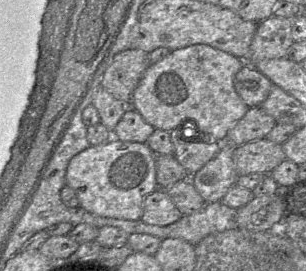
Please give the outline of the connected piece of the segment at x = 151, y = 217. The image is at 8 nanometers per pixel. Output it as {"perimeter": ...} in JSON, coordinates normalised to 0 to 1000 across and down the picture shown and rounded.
{"perimeter":[[[513,694],[480,720],[467,745],[467,790],[461,812],[490,830],[546,834],[585,812],[595,786],[542,705]]]}

